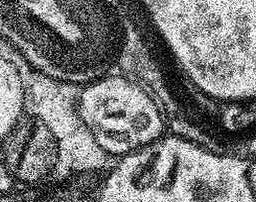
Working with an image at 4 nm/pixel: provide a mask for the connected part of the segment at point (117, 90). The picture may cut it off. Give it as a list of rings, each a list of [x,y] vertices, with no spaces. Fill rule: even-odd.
[[[103,77],[80,87],[81,119],[89,126],[97,146],[108,157],[118,158],[149,146],[164,135],[164,113],[155,103],[150,91],[142,89],[124,77]]]

